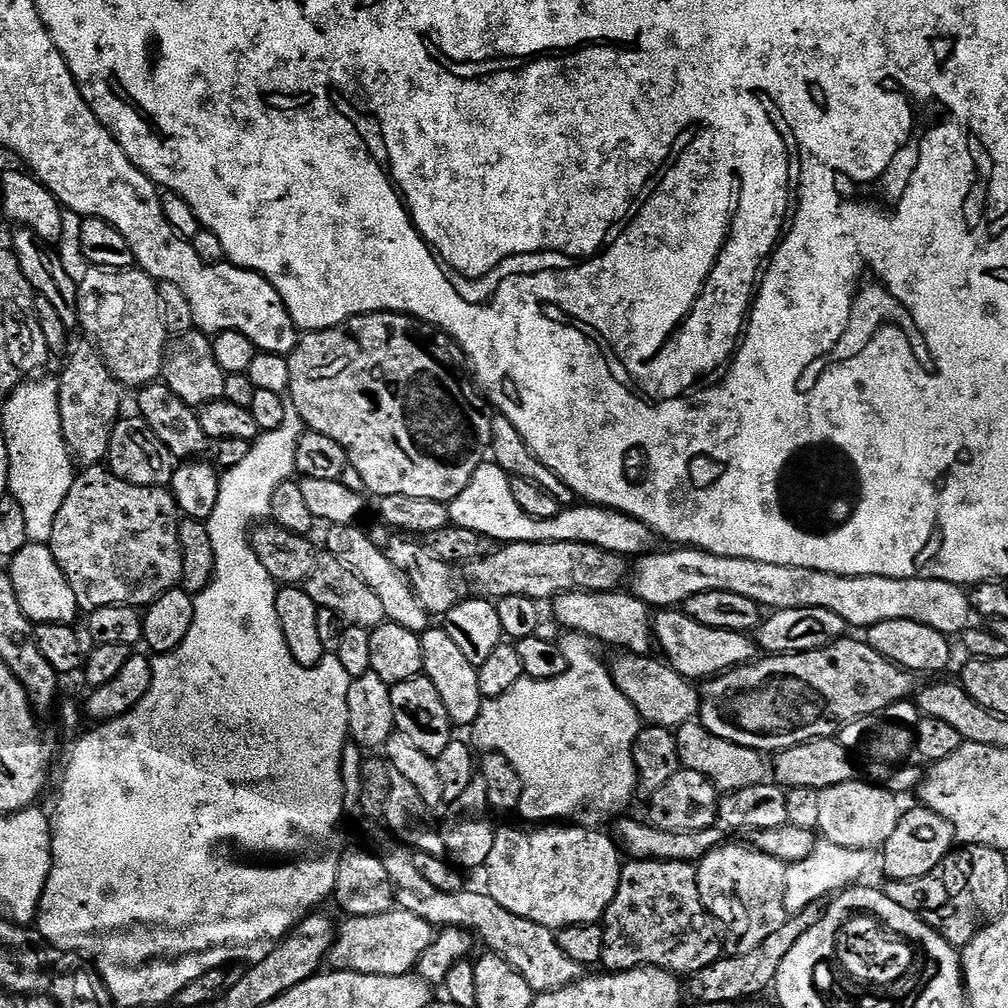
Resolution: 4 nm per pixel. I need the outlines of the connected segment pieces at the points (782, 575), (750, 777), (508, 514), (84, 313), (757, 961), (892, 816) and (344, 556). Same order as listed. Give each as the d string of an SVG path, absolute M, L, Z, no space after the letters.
M680 546L676 552L649 551L630 568L630 591L643 604L656 610L672 610L683 605L686 598L706 590L730 590L743 594L764 610L821 608L834 610L853 629L867 630L887 620L913 620L934 626L949 638L963 633L973 619L969 593L959 584L945 580L922 578L886 578L885 576L839 576L802 566L778 566L750 558L716 556L691 546Z
M699 722L684 724L681 728L675 729L675 734L681 765L707 776L710 783L721 793L727 794L734 790L742 790L746 786L762 784L769 779L770 764L769 761L768 764L764 761L767 759L763 752L740 746L726 738L718 738L718 734L706 730Z
M486 462L470 478L470 486L448 504L448 519L466 530L478 530L498 542L582 542L598 546L616 556L636 558L653 547L653 529L642 520L635 520L627 511L601 508L599 504L587 502L581 508L565 507L554 518L539 520L522 510L514 498L512 480L494 462Z
M133 266L131 268L94 268L89 267L88 273L85 274L81 280L78 280L78 291L80 294L80 314L78 317L79 327L84 327L84 332L88 336L92 336L91 343L99 348L100 355L103 356L104 361L108 364L108 369L116 375L116 379L120 381L121 385L128 384L133 390L139 390L149 384L155 384L161 379L164 371L164 354L168 350L170 337L166 330L166 322L162 322L162 302L160 301L160 286L157 281L153 280L151 276L146 275L140 271L139 267Z
M826 898L816 899L810 902L805 909L789 915L786 923L783 923L778 930L774 930L769 938L754 950L745 953L732 954L732 957L723 956L720 960L706 970L697 973L696 982L692 986L693 992L698 995L700 1002L728 1002L734 1004L736 1000L744 1000L762 993L775 983L778 974L778 967L789 954L790 949L810 930L813 926L818 926L819 922L825 917L825 910L828 909L829 903Z
M857 778L842 782L838 786L819 789L819 817L816 828L827 843L876 850L886 843L890 834L894 834L902 815L902 807L896 801L899 800L897 793L879 783L871 783L867 784L863 778Z
M338 524L327 529L328 549L331 555L341 560L351 572L358 574L378 594L382 602L385 617L398 626L406 626L406 630L422 633L430 627L430 613L418 600L408 579L398 570L394 562L379 548L367 531L363 532L356 524Z

